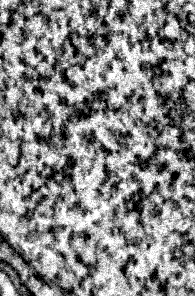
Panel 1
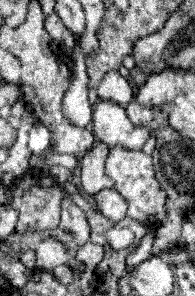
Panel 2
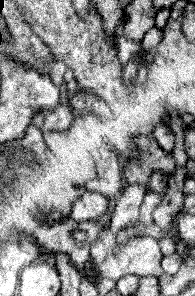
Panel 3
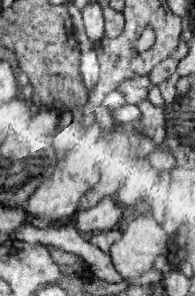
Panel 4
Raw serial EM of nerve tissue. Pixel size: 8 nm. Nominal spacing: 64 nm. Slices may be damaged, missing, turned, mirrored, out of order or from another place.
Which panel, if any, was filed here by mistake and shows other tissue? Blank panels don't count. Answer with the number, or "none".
1

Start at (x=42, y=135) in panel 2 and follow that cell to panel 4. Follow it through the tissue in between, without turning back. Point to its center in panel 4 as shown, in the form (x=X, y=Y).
(x=130, y=114)

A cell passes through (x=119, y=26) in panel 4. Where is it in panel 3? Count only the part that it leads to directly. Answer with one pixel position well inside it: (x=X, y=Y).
(x=155, y=37)

